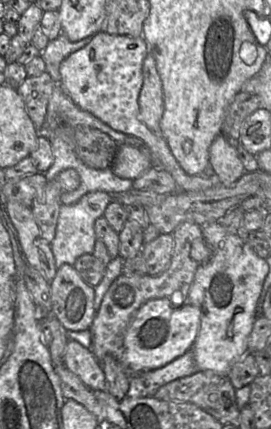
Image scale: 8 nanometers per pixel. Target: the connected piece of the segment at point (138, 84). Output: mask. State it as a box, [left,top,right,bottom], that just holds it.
[60,32,216,191]

